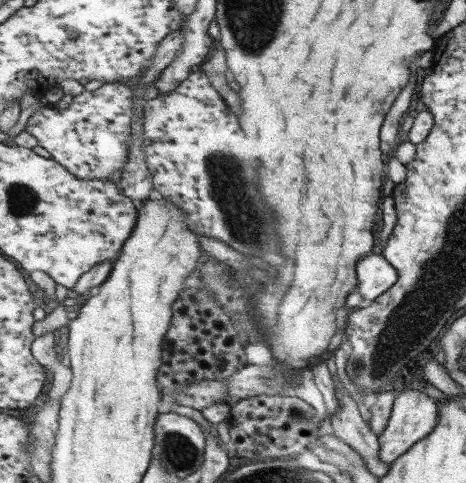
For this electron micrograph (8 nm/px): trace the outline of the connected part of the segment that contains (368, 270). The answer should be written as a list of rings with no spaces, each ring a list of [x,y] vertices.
[[[371,254],[359,262],[359,292],[362,302],[359,308],[366,308],[378,296],[384,294],[397,281],[396,268],[381,254]]]

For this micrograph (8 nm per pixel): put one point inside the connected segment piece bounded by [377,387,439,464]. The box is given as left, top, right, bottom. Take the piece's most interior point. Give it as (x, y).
(414, 415)

